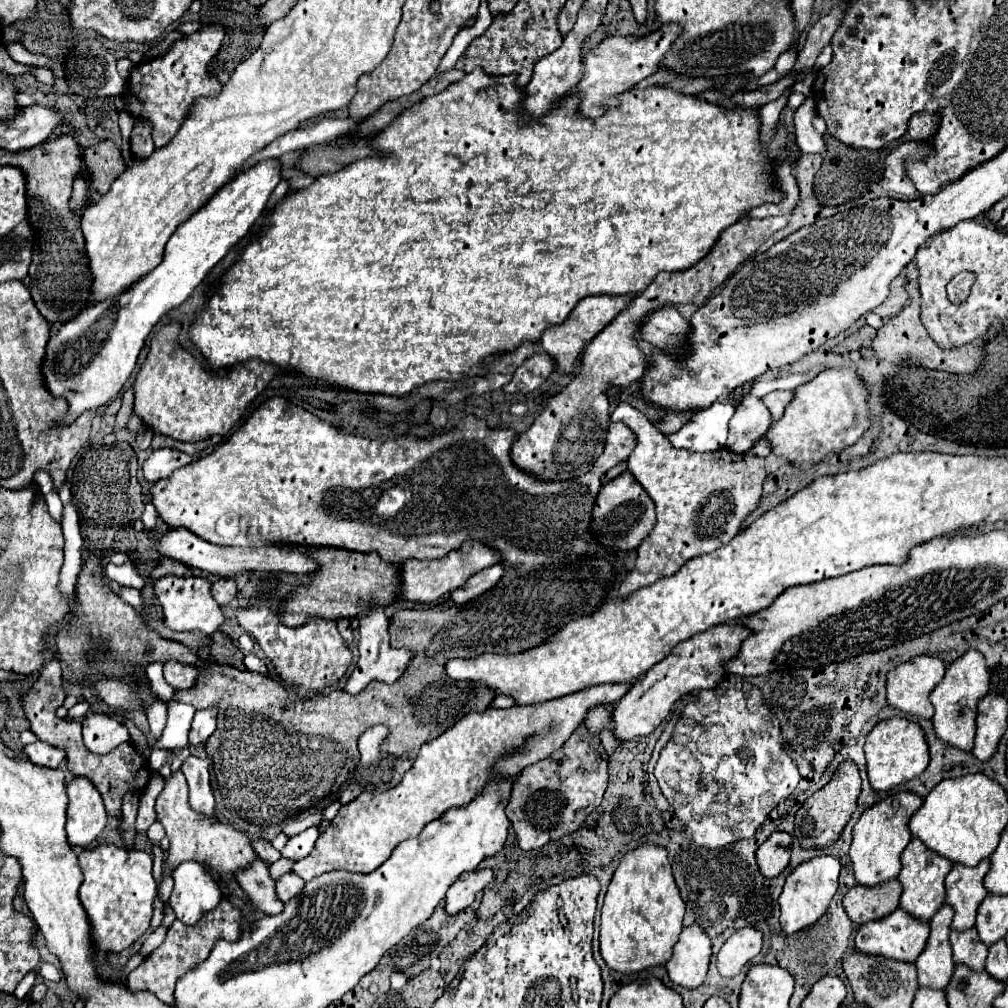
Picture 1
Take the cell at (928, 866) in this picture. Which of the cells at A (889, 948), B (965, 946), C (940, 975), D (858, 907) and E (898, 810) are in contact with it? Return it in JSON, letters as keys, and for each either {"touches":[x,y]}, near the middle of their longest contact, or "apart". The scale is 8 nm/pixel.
{"A":{"touches":[912,915]},"B":"apart","C":{"touches":[935,913]},"D":{"touches":[901,891]},"E":{"touches":[900,856]}}

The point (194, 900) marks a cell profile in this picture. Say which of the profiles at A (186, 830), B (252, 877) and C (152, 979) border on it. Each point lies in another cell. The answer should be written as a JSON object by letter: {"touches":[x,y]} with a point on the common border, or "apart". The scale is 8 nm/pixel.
{"A":{"touches":[191,859]},"B":"apart","C":{"touches":[203,915]}}

